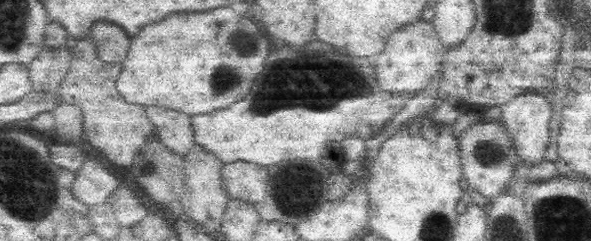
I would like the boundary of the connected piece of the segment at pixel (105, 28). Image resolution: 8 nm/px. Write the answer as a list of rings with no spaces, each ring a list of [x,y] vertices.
[[[100,23],[100,25],[92,25],[92,37],[89,37],[100,61],[106,63],[120,63],[126,57],[126,49],[128,49],[128,35],[118,29],[116,25],[110,23]]]

